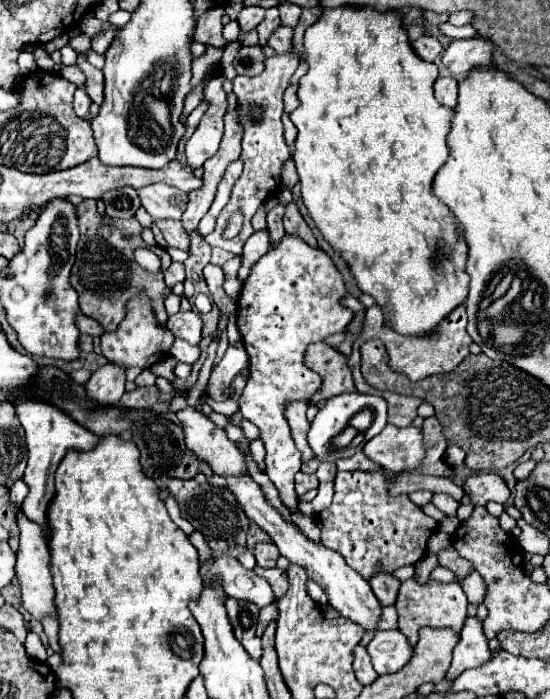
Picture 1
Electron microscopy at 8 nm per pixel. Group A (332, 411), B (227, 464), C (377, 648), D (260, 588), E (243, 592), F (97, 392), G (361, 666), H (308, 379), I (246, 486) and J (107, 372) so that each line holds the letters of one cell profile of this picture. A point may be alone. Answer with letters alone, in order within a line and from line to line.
A
B
C
D E
F J
G
H
I

